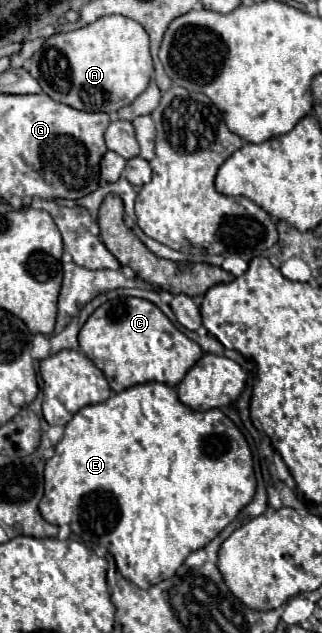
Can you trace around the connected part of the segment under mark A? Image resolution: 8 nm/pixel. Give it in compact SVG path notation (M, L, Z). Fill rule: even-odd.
M103 16L81 30L47 38L43 48L33 54L29 62L29 72L41 84L43 92L55 102L85 112L117 112L119 108L129 106L139 94L143 94L151 80L153 58L149 52L149 36L145 28L135 20L129 20L125 16Z

